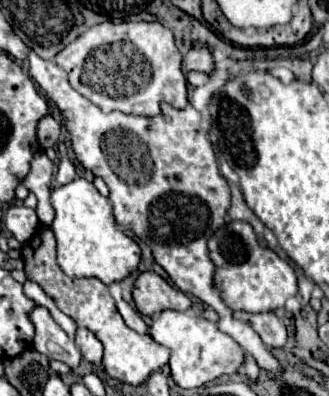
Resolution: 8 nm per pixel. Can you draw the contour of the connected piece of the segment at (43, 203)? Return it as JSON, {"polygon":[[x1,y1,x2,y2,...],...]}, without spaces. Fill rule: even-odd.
{"polygon":[[40,150,32,158,30,172,24,178,24,186,30,192,34,192,36,198,38,198,36,214,38,214,38,220,44,226,48,226,54,220,54,212,52,212,52,206,50,206,50,188,52,188,52,182,54,182,54,162,46,156,44,150]]}

